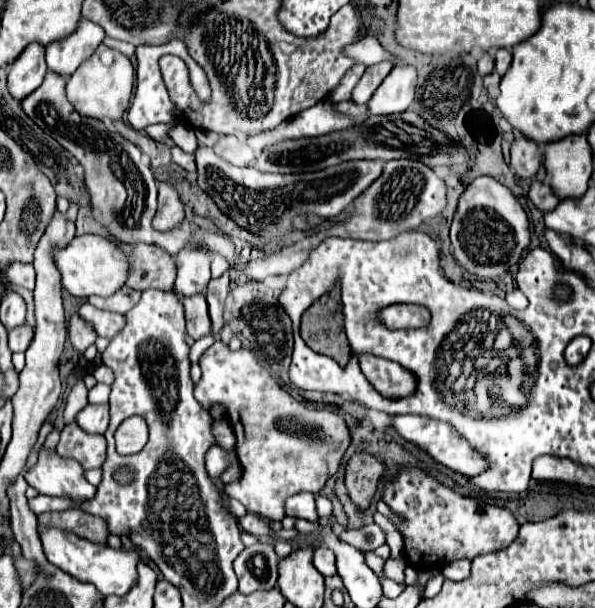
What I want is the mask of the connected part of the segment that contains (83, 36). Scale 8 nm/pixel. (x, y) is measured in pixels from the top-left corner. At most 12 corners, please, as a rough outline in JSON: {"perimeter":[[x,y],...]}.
{"perimeter":[[81,18],[47,46],[49,70],[69,78],[103,42],[105,30]]}

